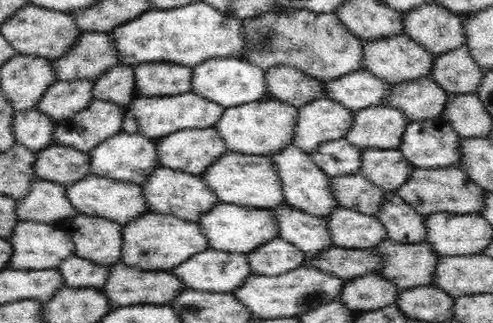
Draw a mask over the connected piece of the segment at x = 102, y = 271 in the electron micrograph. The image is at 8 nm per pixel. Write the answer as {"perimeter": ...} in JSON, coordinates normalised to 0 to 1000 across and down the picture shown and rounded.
{"perimeter":[[[156,789],[130,802],[116,827],[134,889],[189,889],[205,895],[221,861],[221,824],[199,817]]]}

